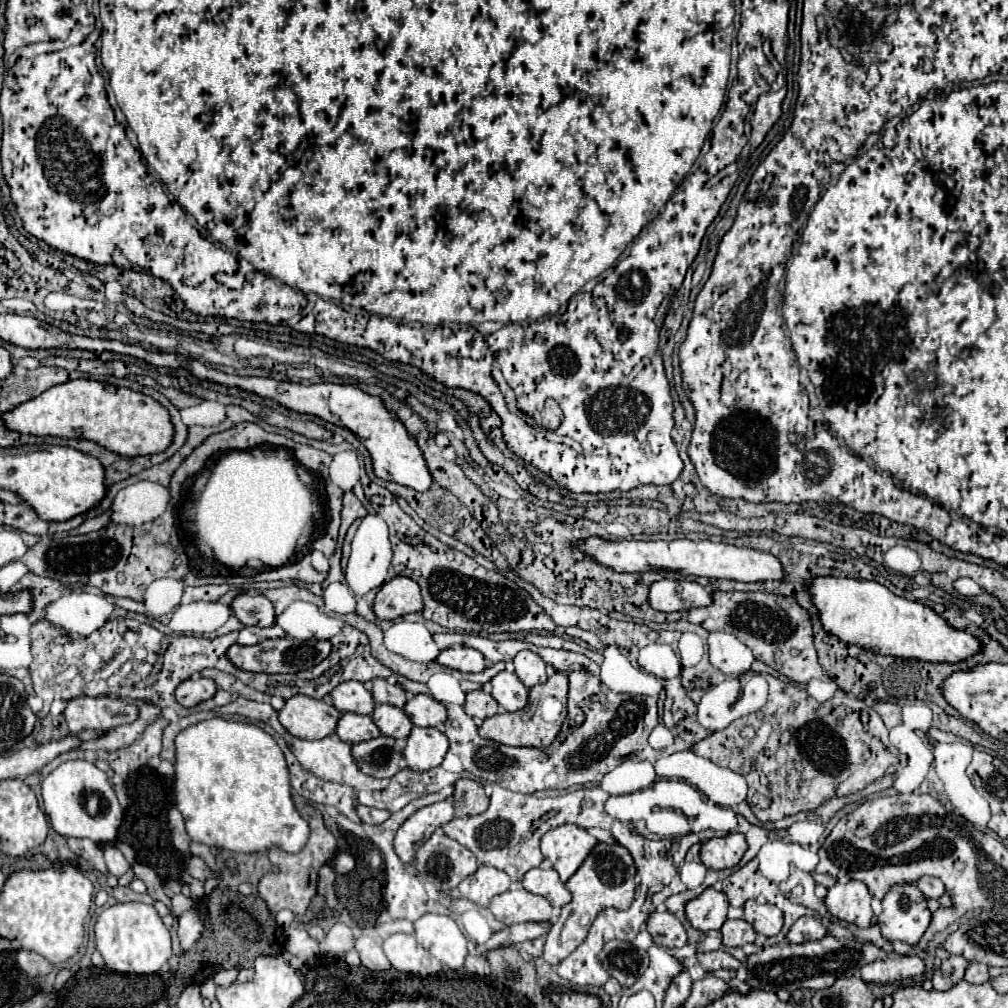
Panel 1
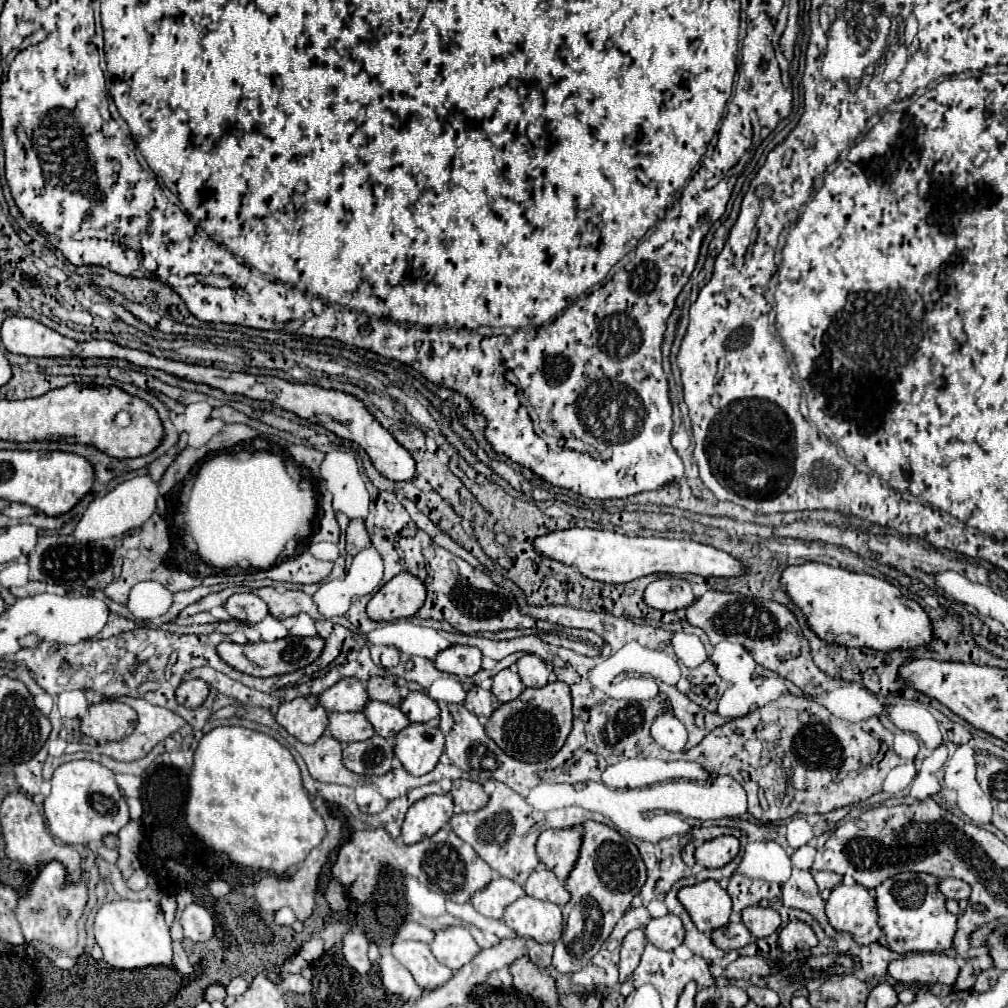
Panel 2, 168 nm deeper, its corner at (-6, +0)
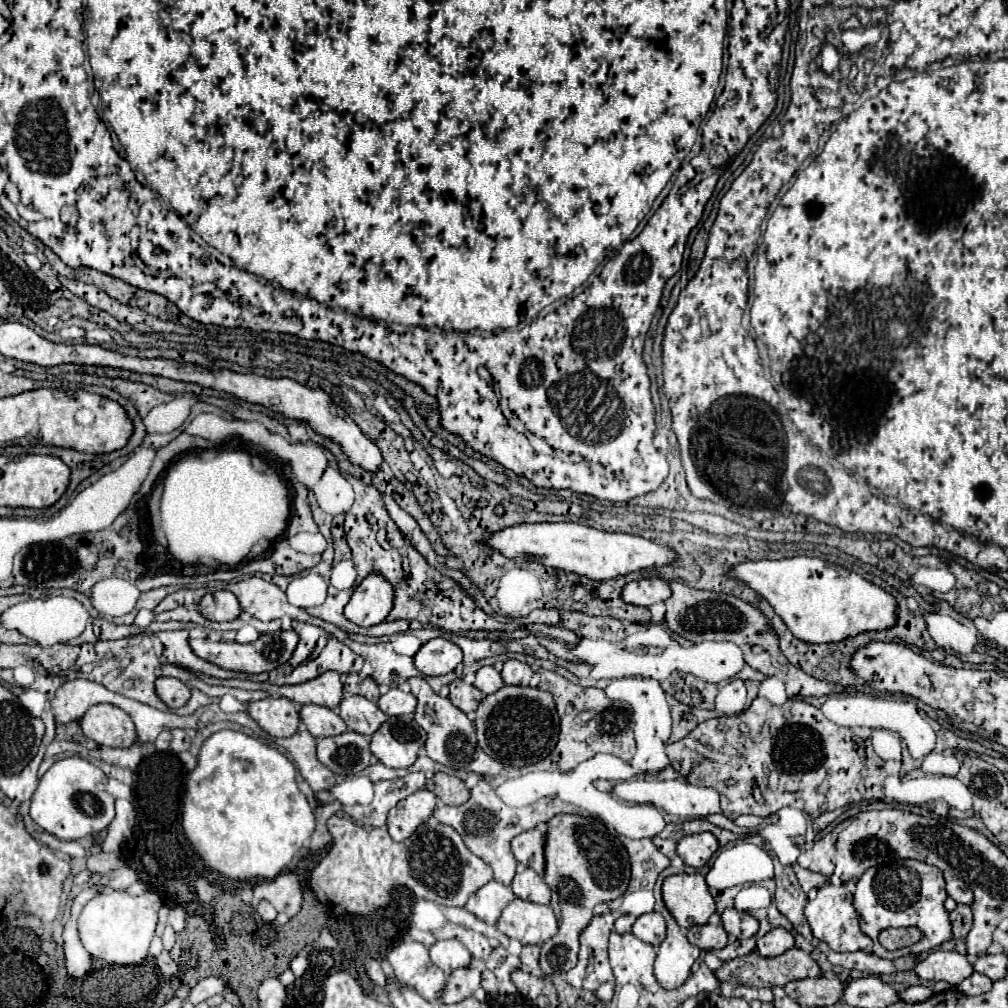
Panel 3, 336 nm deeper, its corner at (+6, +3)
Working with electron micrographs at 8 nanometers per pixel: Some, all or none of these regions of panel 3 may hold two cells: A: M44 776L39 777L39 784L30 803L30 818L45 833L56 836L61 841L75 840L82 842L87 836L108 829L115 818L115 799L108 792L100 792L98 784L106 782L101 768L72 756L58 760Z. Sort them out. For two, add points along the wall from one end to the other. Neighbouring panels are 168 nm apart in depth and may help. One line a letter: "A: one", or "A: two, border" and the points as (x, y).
A: one

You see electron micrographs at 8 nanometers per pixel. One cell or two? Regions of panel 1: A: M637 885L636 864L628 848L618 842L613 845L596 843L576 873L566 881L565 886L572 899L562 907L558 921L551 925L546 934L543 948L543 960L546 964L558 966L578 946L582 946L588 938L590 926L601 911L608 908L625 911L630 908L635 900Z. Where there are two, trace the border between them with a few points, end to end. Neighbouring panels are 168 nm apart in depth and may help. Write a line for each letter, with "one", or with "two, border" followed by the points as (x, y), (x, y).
A: one

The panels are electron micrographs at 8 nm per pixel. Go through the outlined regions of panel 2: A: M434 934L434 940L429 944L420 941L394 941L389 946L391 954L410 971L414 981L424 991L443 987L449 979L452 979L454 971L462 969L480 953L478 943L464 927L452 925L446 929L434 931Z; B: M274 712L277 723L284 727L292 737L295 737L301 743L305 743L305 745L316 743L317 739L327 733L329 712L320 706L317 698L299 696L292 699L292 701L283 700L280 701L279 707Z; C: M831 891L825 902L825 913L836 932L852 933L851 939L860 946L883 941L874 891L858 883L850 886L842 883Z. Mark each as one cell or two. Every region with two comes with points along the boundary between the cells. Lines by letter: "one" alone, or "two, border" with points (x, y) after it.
A: two, border (429, 944), (431, 952), (453, 971)
B: one
C: one

